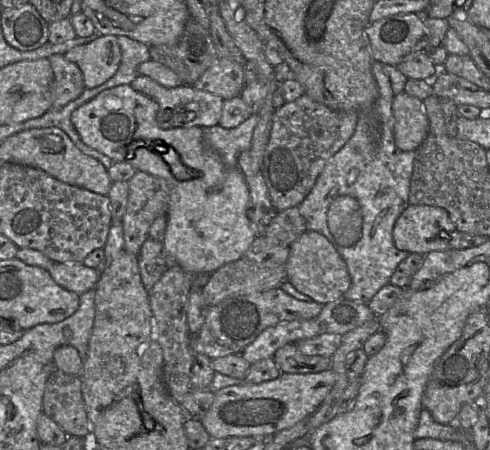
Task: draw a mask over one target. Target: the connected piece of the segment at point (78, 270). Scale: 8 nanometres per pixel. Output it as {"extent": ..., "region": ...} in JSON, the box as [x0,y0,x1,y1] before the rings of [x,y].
{"extent":[48,261,100,296],"region":[[[72,261],[54,262],[48,272],[59,286],[79,296],[88,290],[94,289],[100,277],[100,270]]]}

